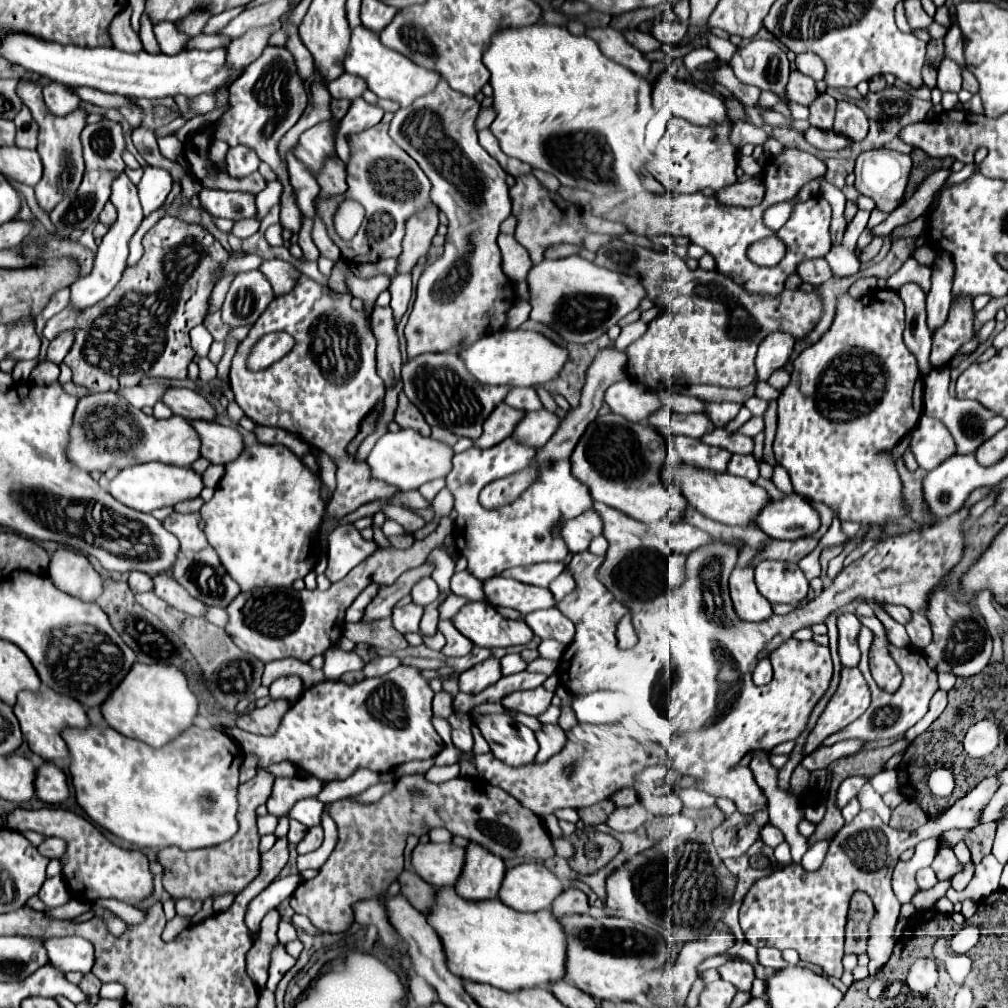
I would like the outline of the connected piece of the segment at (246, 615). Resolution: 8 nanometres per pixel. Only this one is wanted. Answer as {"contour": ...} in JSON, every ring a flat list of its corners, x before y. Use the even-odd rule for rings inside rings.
{"contour":[[443,517,437,525,437,529,427,535,423,541,415,541,413,547,409,549,395,549,395,547,377,547,377,551,373,555,369,555,369,559,365,559,363,563,359,563,355,569,349,571,347,577,343,577,337,583,331,583,331,587,327,591,321,589,303,589,303,591,295,591,293,587,257,587,251,591,241,591,227,607,229,613,229,621,225,625,225,631,229,633,229,637,235,641,235,645,239,649,243,649,249,655,255,655,257,659,261,659,263,663,275,661,275,659,283,659,283,657,297,657,301,661,309,661,313,655,321,655,325,649,329,649,331,645,337,643,337,639,343,635,343,627,345,627,345,611,347,607,357,599,357,595,369,585,369,583,379,583,379,585,391,585,399,579,401,573,419,567,421,563,425,563,427,555,431,549,435,549,437,545,441,545,441,541,453,533,453,519,451,517]]}

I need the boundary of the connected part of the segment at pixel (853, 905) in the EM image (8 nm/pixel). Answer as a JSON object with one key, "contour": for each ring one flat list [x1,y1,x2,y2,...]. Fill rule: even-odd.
{"contour":[[857,891,849,903,849,915,845,928,845,953,865,953,869,939,869,923,875,917,873,901,867,893]]}

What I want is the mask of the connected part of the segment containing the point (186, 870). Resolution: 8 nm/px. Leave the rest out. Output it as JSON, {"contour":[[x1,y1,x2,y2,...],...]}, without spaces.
{"contour":[[259,767,257,775,239,787,239,831,227,843,219,847,207,847,203,851,179,851,177,847,167,847,159,851,159,863,165,867,163,885,171,893,173,899,199,899,207,897,217,899,219,895,233,893,239,895,261,871,261,853,259,853,259,835,255,827,255,809,265,805,271,797,275,777,267,771,267,767]]}

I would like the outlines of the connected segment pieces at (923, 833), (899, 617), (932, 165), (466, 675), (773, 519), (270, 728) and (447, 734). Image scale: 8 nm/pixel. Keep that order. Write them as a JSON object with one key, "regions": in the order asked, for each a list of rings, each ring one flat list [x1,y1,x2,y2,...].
{"regions":[[[993,777,981,781,971,793,961,797,957,803,947,807,943,813,939,813,935,819,929,819,925,825,919,827,919,841,941,837,945,831,955,827,975,827,979,819,979,811,985,807,985,803,991,799,991,795,997,791,997,781]],[[883,603,881,605,883,609,885,609,885,613,887,615,891,615,897,623,901,623,901,625,905,625,907,623,907,619,911,617,911,611,907,609,907,607,903,607,903,605,891,605,891,603]],[[919,149,911,151,911,159,913,159,913,169,911,169,911,175,909,175,909,183,907,183,903,201,907,201,931,173,935,173,939,169,949,169,951,163,955,161,955,159,933,159]],[[487,659,459,675,459,689,463,693,479,693,487,689,489,685,497,683,503,677,501,673,501,663,497,659]],[[791,493,761,511,755,525,773,539,799,539,813,535,821,527,821,519,807,499]],[[277,699,263,709,245,713,243,719,237,719,237,727,251,731,251,733,275,733,279,727,279,721,287,709,289,709,289,701]],[[433,715,431,719,433,726,435,727,435,730,438,732,439,736,443,740,443,743,445,745,449,745,452,743,452,729,449,725,448,721,446,719,435,717]]]}

